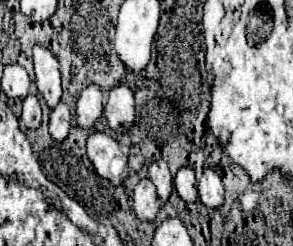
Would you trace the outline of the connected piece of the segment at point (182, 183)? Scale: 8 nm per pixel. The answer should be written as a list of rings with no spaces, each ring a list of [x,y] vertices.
[[[181,167],[179,173],[175,175],[175,189],[179,193],[179,197],[187,203],[197,201],[197,179],[191,167]]]

